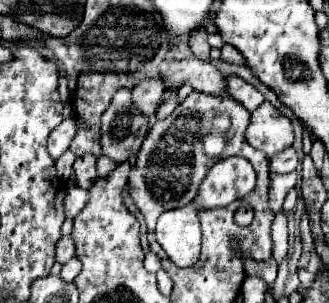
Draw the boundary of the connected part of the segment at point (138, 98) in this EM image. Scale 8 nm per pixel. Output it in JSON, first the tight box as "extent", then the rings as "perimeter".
{"extent":[132,80,166,116],"perimeter":[[[144,80],[142,84],[132,88],[132,100],[144,116],[152,116],[164,90],[166,86],[162,84],[162,80]]]}

